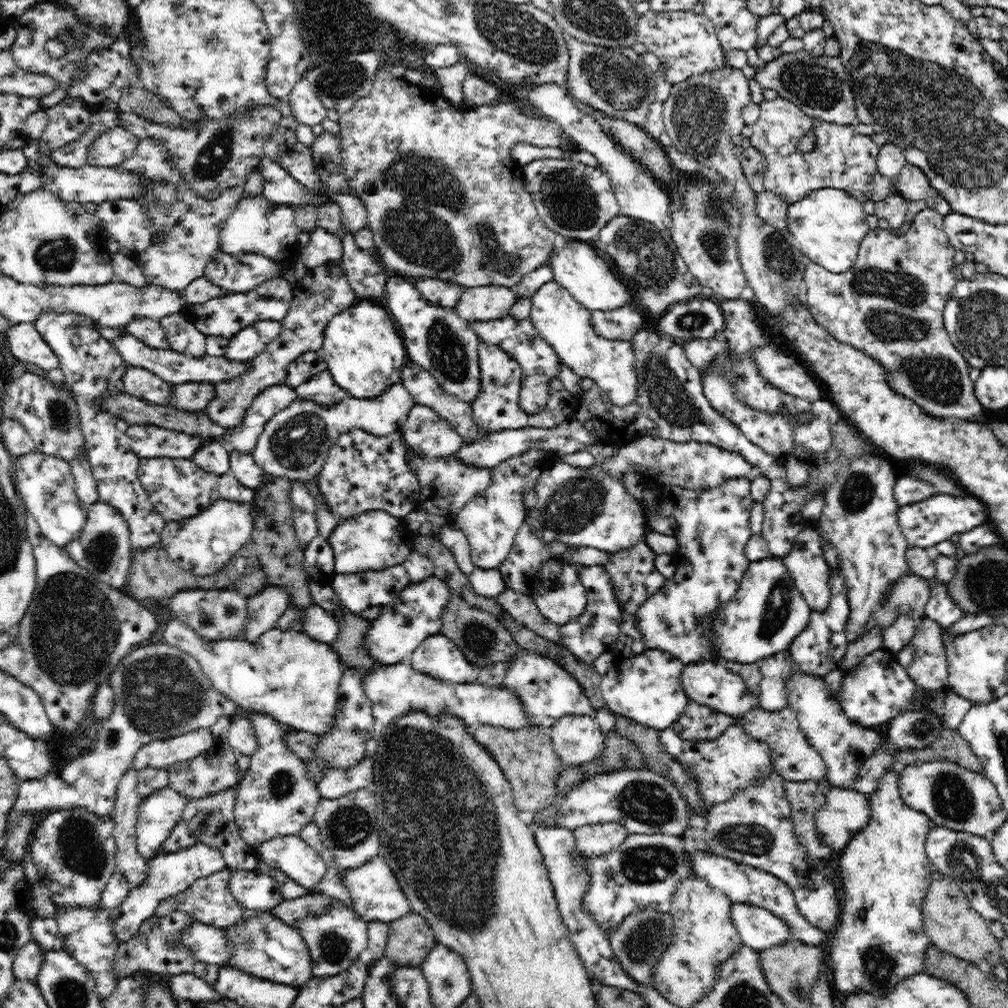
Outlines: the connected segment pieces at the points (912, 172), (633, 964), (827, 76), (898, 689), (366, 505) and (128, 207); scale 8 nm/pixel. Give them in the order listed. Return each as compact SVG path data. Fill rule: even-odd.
M905 164L900 174L893 179L897 193L907 201L924 200L933 194L934 188L930 182L926 178L925 172L913 164Z
M650 905L641 911L632 913L624 920L622 924L610 932L607 940L614 951L616 961L622 964L622 969L634 982L652 987L653 973L658 962L664 955L664 950L671 946L675 936L675 927L673 916L666 908L657 909L655 905Z
M804 49L799 53L782 53L756 72L753 80L763 90L775 89L778 97L801 108L808 116L841 125L857 125L859 118L853 98L853 88L840 57L810 55Z
M884 648L874 650L842 678L838 699L850 720L865 728L876 728L910 709L918 692L913 678L908 668L898 664L896 654Z
M358 429L342 434L336 445L330 448L328 458L318 476L318 487L329 510L346 519L368 511L384 511L403 518L412 510L418 510L420 485L415 472L409 467L408 447L400 431L387 436L374 436Z
M135 199L100 203L95 212L107 237L119 242L119 252L131 257L144 252L151 244L150 217L144 205Z

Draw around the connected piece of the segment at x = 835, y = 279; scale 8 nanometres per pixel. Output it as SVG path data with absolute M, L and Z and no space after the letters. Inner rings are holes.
M926 208L922 212L918 212L914 216L914 221L908 231L901 236L896 236L889 230L871 230L866 233L866 236L862 239L857 257L855 258L852 268L849 268L846 272L833 273L816 263L810 263L805 272L804 288L804 301L805 305L810 311L811 318L816 321L816 324L823 326L834 340L841 342L842 344L850 344L856 350L861 350L864 354L875 358L888 372L887 383L890 384L890 388L896 393L905 396L915 402L924 413L932 416L944 416L944 418L950 418L950 416L956 416L956 418L972 418L972 420L986 420L986 410L979 403L976 398L973 381L970 379L968 369L970 366L966 362L966 359L960 354L957 348L954 348L952 341L949 339L948 333L945 331L943 323L943 310L948 306L948 296L951 296L951 291L955 288L957 277L954 274L954 247L948 240L947 234L944 232L944 217L937 211Z

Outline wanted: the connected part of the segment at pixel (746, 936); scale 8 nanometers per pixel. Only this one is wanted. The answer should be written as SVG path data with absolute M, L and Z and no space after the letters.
M734 903L731 907L731 918L743 946L755 951L778 947L794 940L787 923L768 910Z

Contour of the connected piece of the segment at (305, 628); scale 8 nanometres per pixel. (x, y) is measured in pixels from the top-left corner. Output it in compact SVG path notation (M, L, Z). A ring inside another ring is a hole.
M312 604L304 609L300 630L318 642L332 645L338 638L339 624L331 613Z

